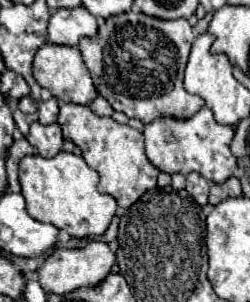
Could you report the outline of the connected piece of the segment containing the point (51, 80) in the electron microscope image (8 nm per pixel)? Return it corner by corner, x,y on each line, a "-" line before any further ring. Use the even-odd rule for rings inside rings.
45,43
33,59
33,77
35,81
49,89
53,97
67,101
67,103
79,103
79,105
89,105
97,97
97,89
91,81
91,75
83,63
81,51
77,47
67,47
67,45
55,45
55,43

